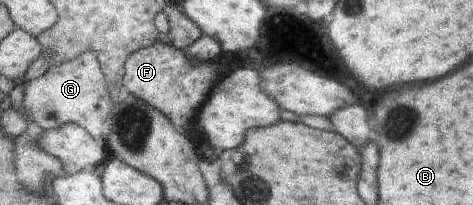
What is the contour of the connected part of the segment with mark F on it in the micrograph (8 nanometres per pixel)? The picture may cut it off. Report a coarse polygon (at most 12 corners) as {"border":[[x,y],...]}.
{"border":[[155,42],[120,84],[190,130],[221,70]]}

